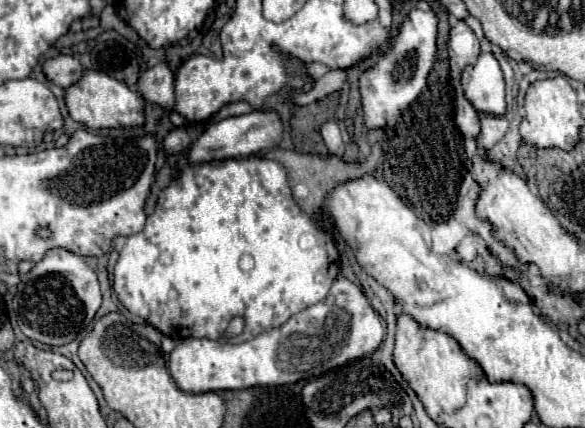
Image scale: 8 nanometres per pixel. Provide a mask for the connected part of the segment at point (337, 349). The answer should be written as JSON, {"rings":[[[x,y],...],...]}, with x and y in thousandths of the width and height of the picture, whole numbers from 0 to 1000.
{"rings":[[[586,643],[566,666],[562,703],[525,717],[491,755],[456,769],[412,806],[388,806],[364,792],[309,792],[289,829],[289,867],[303,904],[323,918],[422,909],[436,900],[487,900],[515,886],[545,881],[556,867],[631,834],[655,797],[658,764],[634,722],[621,680]]]}

